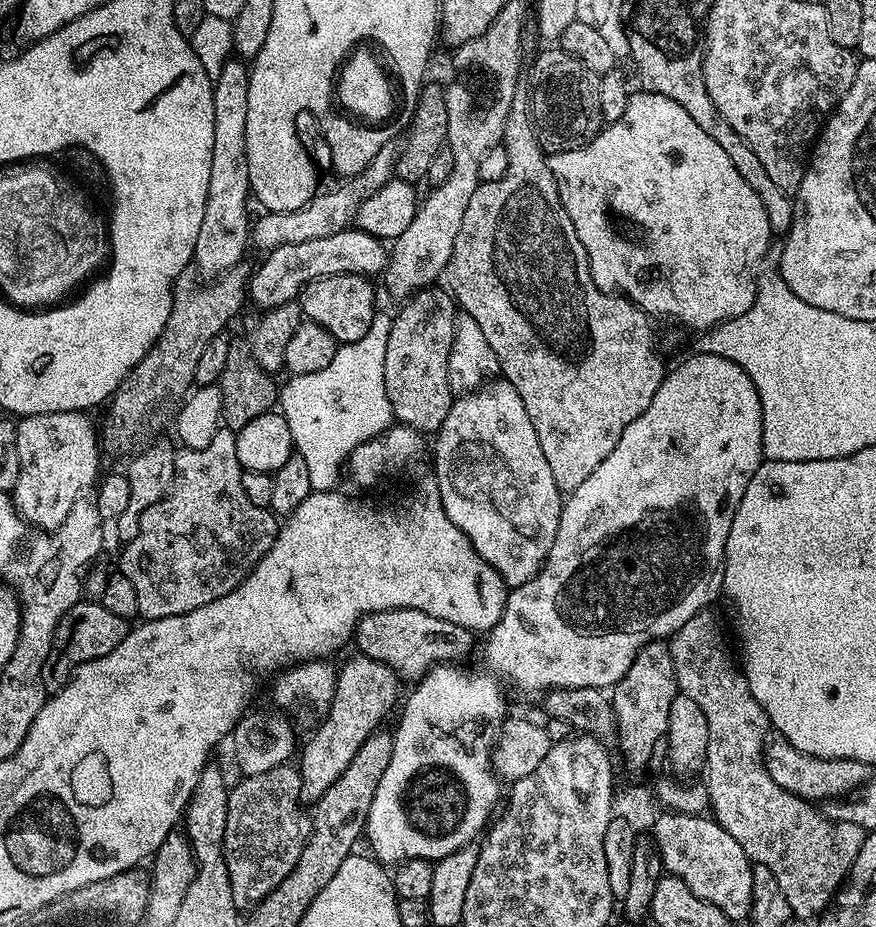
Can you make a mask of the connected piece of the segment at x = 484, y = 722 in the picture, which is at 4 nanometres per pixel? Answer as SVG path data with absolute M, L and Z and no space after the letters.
M456 662L434 665L425 676L415 681L413 688L416 689L409 694L408 701L405 702L404 709L400 712L400 725L394 728L394 735L392 737L394 750L390 754L390 762L386 765L386 770L378 782L378 788L374 790L374 800L370 802L370 810L364 822L363 831L366 840L368 836L369 846L372 847L370 849L371 855L385 866L395 865L403 859L413 860L414 858L422 858L423 860L435 862L446 858L450 854L457 852L460 848L469 847L473 843L472 839L476 835L478 835L477 837L481 835L481 832L493 817L494 811L492 812L492 807L495 806L496 799L500 796L500 787L502 787L501 781L494 775L492 767L493 729L505 719L506 713L504 711L507 710L508 704L504 701L504 688L500 685L498 677L487 676L484 672L475 672L472 668L460 667L464 666Z

